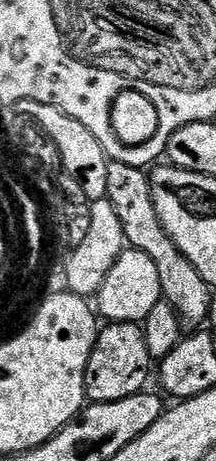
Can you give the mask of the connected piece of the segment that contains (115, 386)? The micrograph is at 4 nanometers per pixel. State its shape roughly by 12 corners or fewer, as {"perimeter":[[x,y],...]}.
{"perimeter":[[106,322],[85,374],[89,403],[146,390],[144,330]]}

